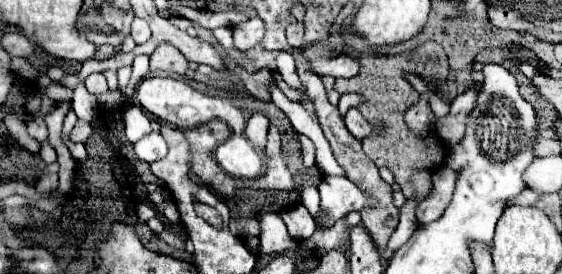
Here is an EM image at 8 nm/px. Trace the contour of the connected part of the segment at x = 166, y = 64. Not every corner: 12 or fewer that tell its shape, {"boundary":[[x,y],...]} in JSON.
{"boundary":[[159,45],[151,69],[187,71],[187,59],[173,45]]}

